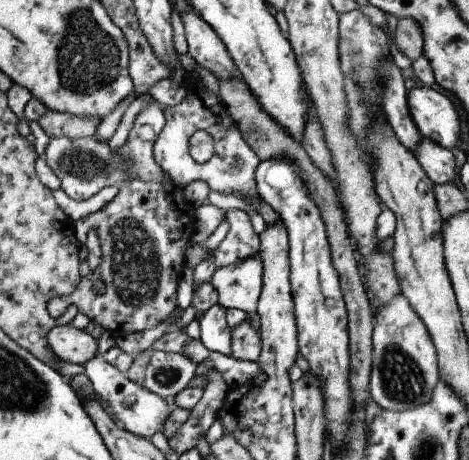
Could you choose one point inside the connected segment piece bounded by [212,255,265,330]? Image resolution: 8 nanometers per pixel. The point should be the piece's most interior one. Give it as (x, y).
(241, 285)

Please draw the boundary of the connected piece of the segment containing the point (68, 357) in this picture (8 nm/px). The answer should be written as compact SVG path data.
M62 325L49 334L51 348L60 360L86 365L100 354L100 340L76 325Z

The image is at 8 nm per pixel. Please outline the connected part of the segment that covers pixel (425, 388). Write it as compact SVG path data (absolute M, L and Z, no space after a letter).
M402 294L383 307L376 306L373 317L373 363L369 394L382 409L402 412L428 404L440 382L437 354L424 321Z

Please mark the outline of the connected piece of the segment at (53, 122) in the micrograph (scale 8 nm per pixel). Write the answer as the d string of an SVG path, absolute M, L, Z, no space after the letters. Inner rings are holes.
M50 110L38 123L50 139L56 137L81 139L96 136L101 120L96 117L83 117Z

